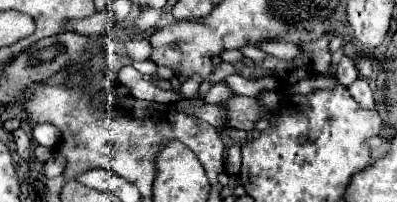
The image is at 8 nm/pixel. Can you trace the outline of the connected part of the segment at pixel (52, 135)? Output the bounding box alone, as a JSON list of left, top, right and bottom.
[32,125,58,147]

